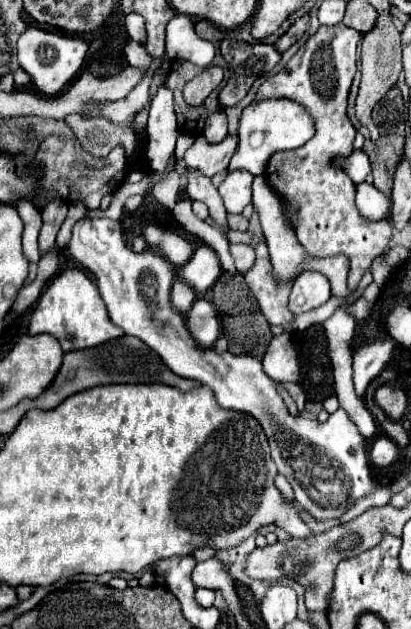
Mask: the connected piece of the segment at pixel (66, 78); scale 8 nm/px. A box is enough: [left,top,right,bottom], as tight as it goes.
[18,28,88,96]

